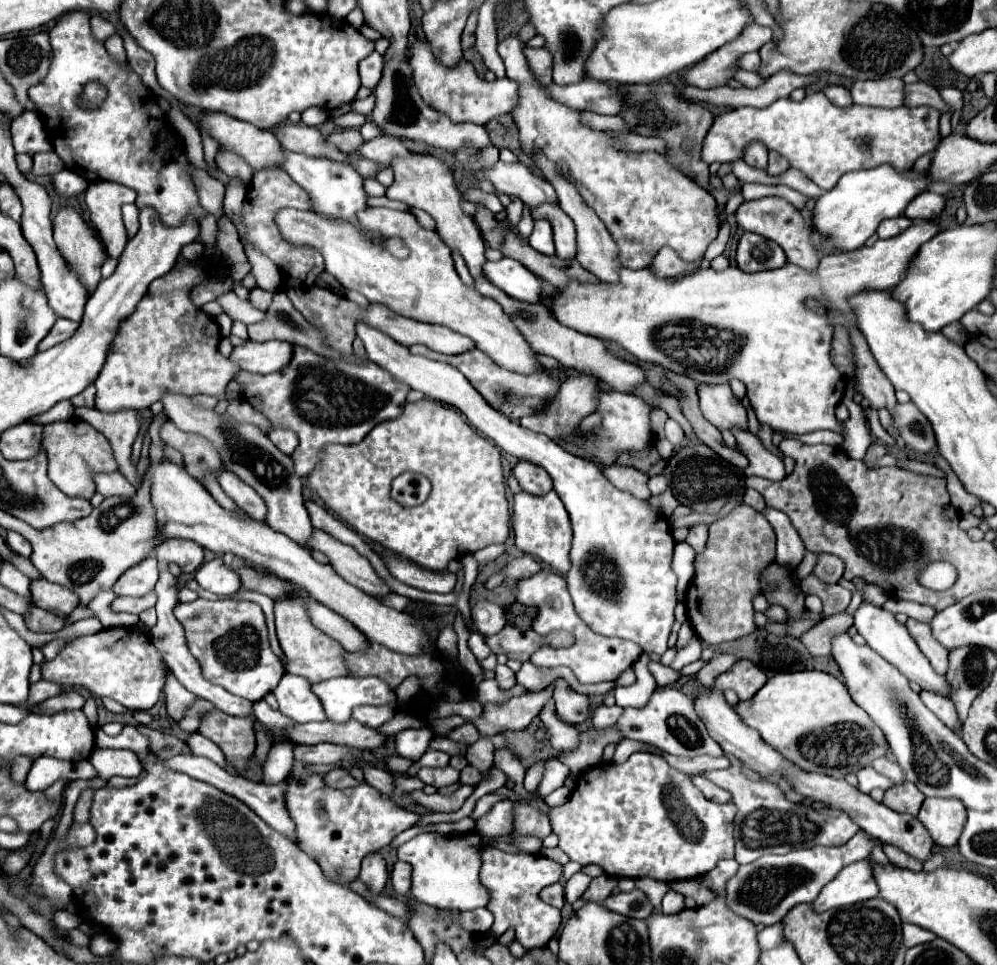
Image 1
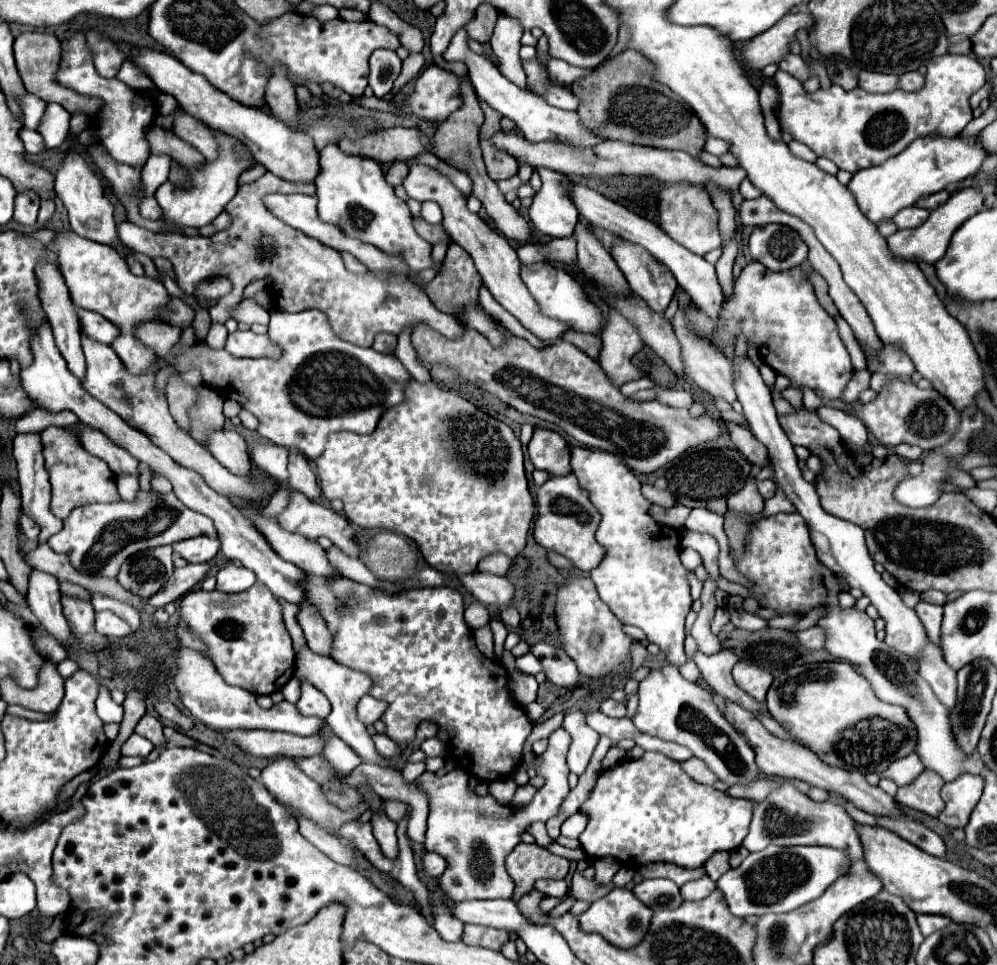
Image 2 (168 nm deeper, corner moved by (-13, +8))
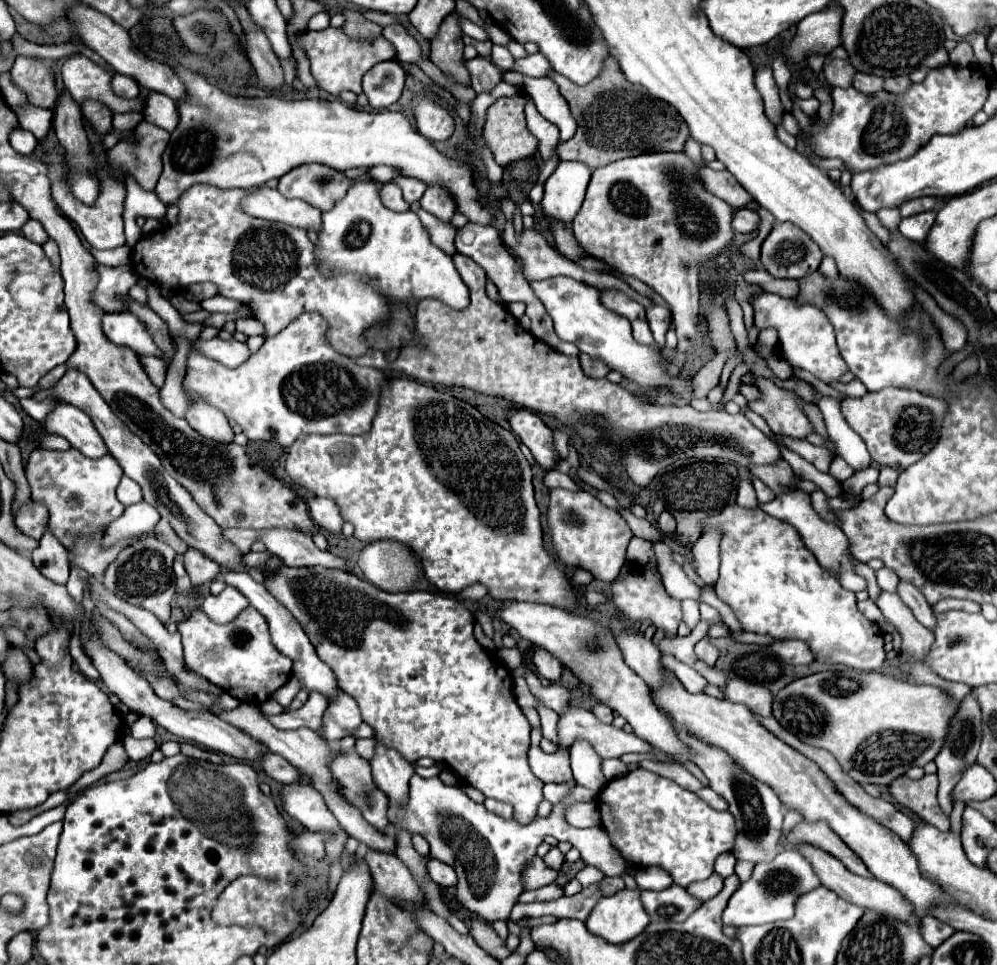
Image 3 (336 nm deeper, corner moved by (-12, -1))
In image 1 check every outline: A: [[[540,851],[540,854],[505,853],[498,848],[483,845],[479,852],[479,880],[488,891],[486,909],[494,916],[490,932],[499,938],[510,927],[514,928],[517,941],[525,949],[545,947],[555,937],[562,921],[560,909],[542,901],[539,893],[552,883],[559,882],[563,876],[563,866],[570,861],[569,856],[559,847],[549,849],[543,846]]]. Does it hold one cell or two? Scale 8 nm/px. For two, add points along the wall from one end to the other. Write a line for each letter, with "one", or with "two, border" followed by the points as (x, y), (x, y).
A: two, border (540, 854), (542, 853), (555, 860), (562, 866)

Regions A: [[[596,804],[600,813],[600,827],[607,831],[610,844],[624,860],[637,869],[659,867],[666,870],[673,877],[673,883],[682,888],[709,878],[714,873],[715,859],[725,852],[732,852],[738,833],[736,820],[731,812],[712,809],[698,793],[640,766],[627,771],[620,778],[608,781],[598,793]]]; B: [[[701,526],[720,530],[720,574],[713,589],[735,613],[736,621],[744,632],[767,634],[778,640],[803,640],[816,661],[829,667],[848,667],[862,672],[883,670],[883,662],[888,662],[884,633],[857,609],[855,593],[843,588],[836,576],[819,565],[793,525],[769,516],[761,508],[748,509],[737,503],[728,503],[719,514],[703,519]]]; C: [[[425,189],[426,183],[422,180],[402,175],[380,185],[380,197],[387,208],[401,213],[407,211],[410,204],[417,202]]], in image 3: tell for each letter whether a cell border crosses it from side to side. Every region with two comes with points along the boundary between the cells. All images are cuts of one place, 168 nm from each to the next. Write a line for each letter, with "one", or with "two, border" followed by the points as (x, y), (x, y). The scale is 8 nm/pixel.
A: one
B: one
C: two, border (392, 182), (398, 186), (403, 198), (409, 205)

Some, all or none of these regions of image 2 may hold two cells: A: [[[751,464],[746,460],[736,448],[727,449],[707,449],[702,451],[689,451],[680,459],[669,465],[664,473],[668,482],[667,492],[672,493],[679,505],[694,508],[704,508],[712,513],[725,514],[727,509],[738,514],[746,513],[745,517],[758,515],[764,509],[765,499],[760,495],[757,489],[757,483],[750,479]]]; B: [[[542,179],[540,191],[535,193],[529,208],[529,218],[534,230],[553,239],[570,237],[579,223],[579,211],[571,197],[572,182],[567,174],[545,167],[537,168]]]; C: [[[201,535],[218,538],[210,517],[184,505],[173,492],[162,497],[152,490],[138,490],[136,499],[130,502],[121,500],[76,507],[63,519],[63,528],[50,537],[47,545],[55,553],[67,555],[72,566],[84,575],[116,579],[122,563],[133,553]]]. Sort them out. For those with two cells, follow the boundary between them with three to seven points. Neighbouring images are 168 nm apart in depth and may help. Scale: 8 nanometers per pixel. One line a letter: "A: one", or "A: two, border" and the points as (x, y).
A: two, border (749, 478), (726, 500), (727, 508)
B: one
C: one

